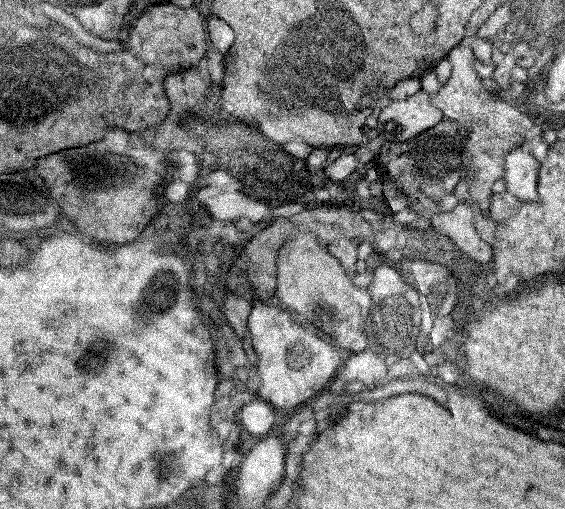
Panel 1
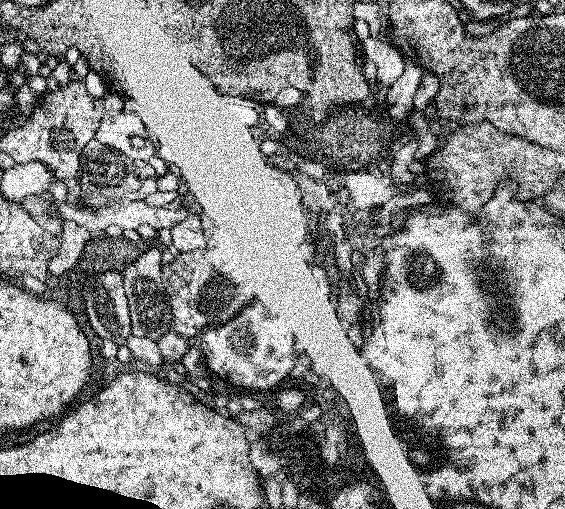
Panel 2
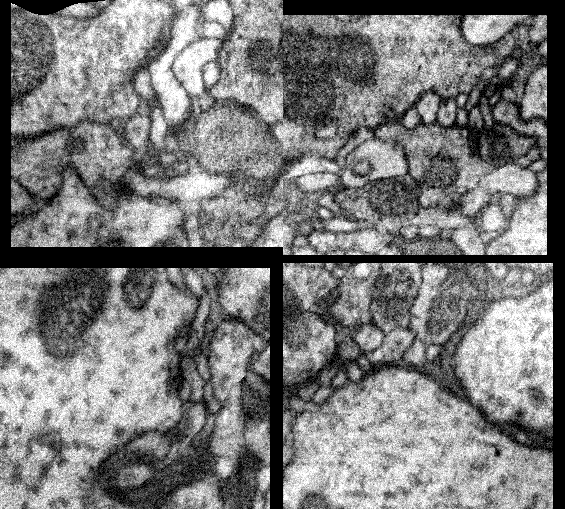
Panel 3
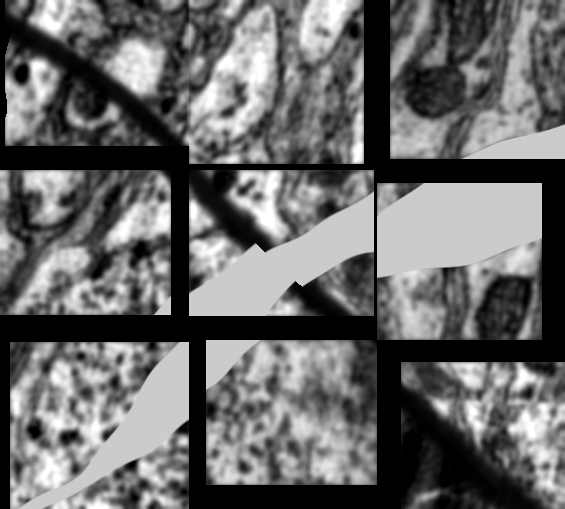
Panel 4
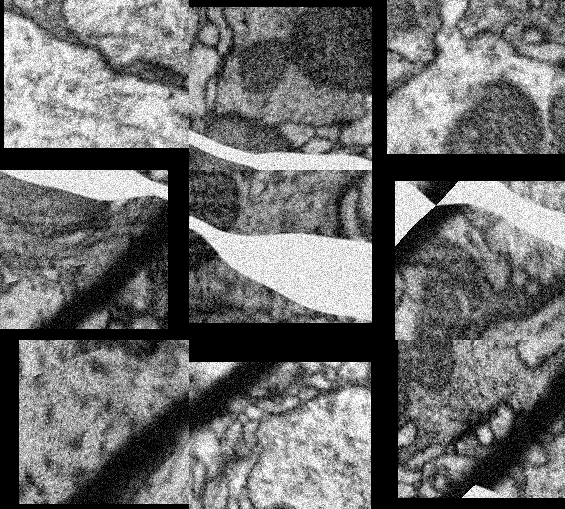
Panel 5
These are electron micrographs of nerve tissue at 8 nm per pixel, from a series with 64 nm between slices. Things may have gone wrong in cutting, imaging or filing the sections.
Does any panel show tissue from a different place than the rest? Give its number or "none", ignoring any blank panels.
4

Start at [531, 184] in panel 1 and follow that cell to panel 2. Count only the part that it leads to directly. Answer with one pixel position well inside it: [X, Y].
[26, 180]

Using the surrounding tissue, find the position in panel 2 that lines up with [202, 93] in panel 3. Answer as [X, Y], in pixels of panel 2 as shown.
[373, 93]

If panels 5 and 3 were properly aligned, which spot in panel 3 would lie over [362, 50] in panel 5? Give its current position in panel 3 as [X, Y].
[315, 85]

